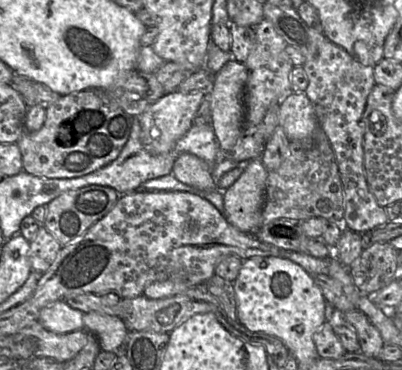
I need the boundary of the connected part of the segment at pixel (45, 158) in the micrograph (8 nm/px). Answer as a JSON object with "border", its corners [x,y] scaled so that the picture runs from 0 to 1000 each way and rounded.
{"border":[[[201,243],[152,259],[114,289],[112,327],[95,354],[60,354],[40,389],[52,411],[55,459],[109,481],[187,481],[224,470],[286,432],[313,389],[331,316],[261,251],[261,243]]]}

